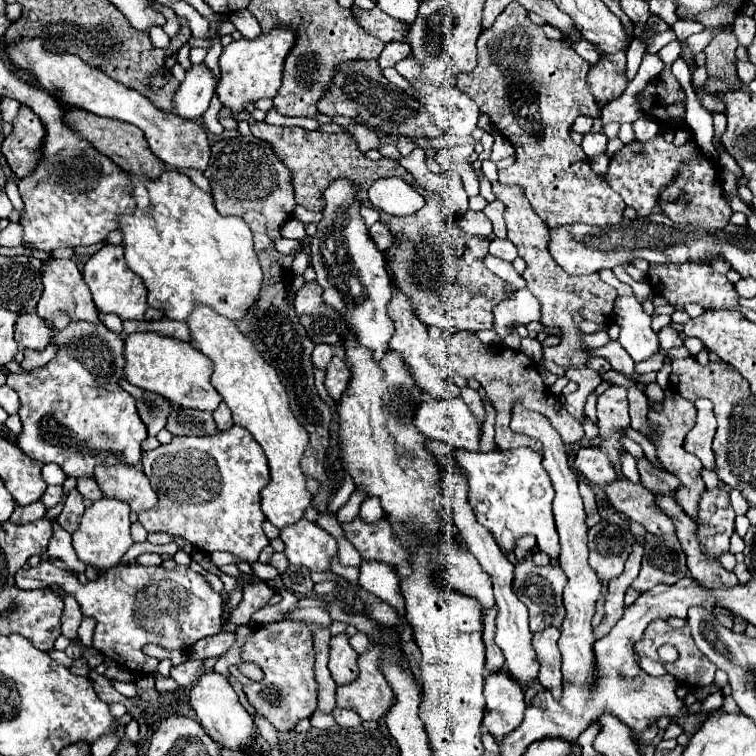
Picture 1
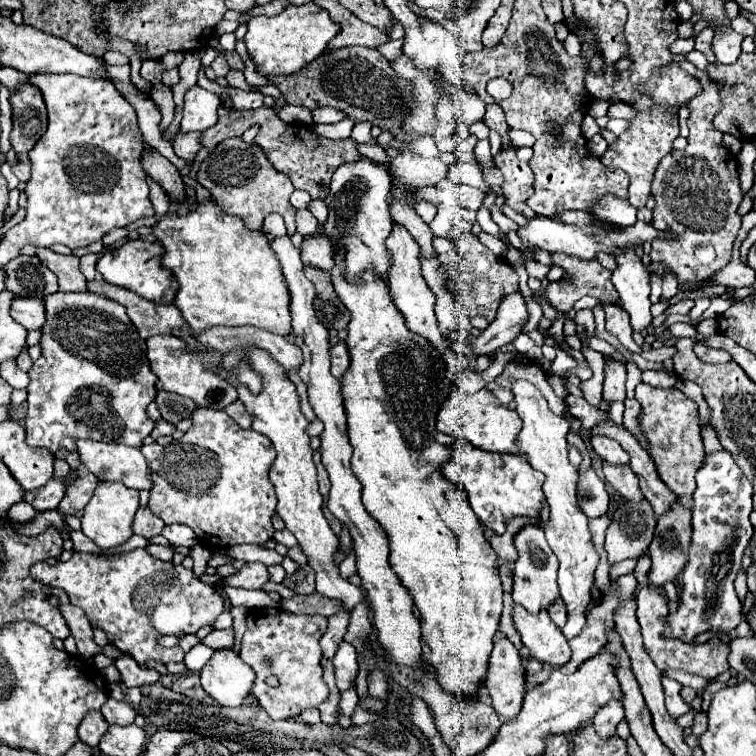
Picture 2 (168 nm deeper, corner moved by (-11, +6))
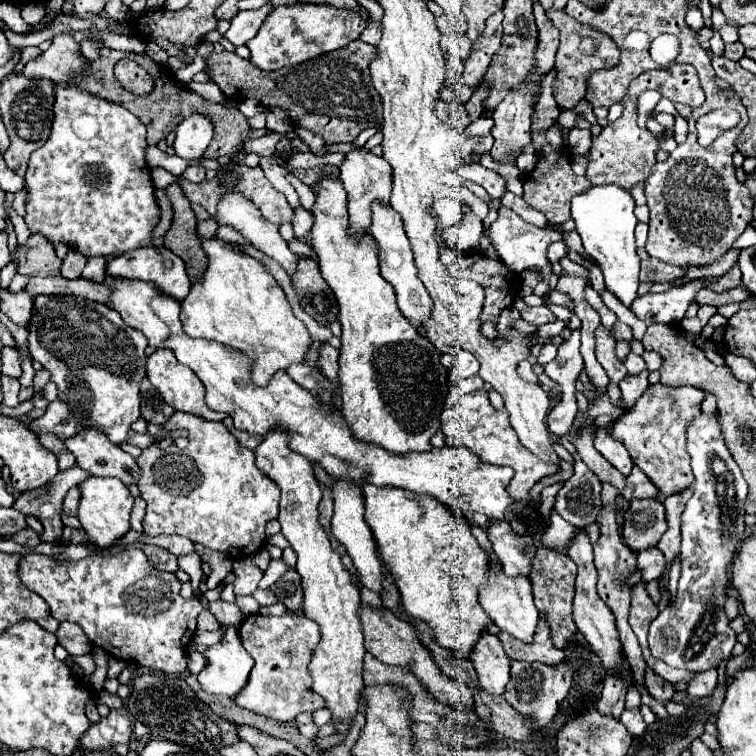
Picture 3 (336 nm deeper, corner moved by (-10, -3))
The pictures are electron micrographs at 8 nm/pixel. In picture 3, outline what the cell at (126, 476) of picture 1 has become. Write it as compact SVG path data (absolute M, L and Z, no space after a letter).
M94 427L80 429L76 435L68 437L64 443L74 453L76 465L90 471L92 475L118 477L126 485L136 483L140 477L136 459L124 453L112 441L108 441L106 435Z

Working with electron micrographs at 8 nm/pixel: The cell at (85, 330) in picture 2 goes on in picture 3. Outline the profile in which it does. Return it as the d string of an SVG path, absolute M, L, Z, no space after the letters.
M36 295L32 319L28 323L28 349L34 361L40 361L44 369L52 373L52 381L58 385L58 397L48 405L46 413L30 421L34 433L52 431L60 439L72 437L82 427L96 427L106 437L122 445L128 437L130 425L140 417L140 391L138 385L146 377L146 337L136 329L126 327L122 317L98 301L70 295Z

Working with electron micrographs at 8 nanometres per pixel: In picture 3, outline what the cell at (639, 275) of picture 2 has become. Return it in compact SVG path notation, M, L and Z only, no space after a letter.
M592 185L584 193L572 197L572 219L576 223L576 231L582 237L584 251L598 261L606 289L612 291L624 305L632 305L638 297L638 273L640 273L640 259L636 255L634 243L634 227L638 223L634 215L634 199L628 191L620 185Z

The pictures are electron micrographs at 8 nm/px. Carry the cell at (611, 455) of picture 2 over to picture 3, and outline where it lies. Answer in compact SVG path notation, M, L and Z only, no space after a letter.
M598 429L598 431L596 431L596 439L594 439L594 447L596 447L622 475L630 475L634 463L630 461L630 453L628 453L626 447L622 445L622 441L616 441L606 429Z

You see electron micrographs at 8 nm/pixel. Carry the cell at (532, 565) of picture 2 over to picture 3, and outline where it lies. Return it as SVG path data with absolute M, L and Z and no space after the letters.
M490 521L486 535L508 577L530 575L530 557L536 549L530 535L516 535L508 521Z

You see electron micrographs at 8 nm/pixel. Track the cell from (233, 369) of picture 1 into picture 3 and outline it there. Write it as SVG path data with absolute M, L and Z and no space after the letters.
M270 433L270 437L264 437L254 453L256 467L282 489L278 521L282 525L282 535L298 553L296 571L302 577L302 611L320 627L322 637L310 661L314 691L324 699L324 707L330 709L336 733L346 737L358 713L360 691L364 689L362 659L366 651L362 645L362 625L358 621L360 591L352 581L352 573L342 565L340 555L332 551L330 539L318 521L322 489L314 477L312 465L304 457L298 457L298 453L290 453L290 449L286 449L286 433Z

